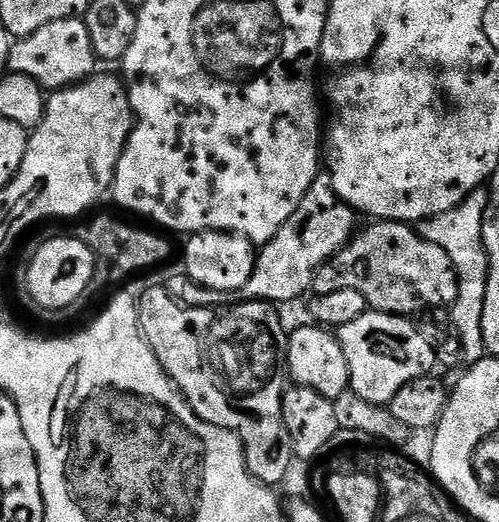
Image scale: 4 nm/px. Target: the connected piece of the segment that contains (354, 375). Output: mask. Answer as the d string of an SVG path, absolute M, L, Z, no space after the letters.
M364 312L354 318L354 322L346 322L346 326L338 329L338 339L346 354L351 391L356 392L358 398L366 398L366 402L371 404L391 405L392 399L398 394L398 390L402 390L402 386L429 375L437 367L434 350L430 350L430 342L422 338L419 327L411 319L392 316L389 312Z

